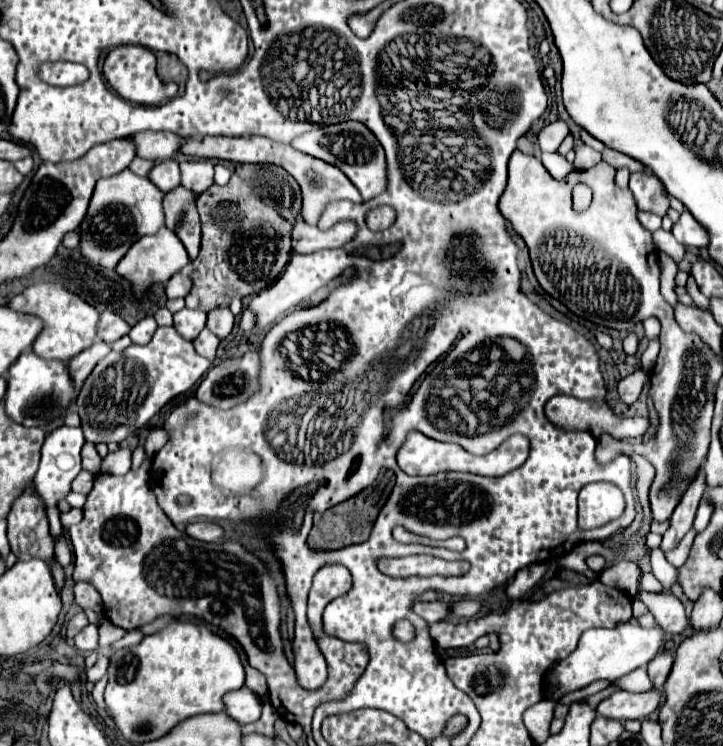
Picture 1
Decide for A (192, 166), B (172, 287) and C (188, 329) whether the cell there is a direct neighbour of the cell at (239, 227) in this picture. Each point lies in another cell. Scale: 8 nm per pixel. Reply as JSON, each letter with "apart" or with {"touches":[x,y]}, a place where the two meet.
{"A":{"touches":[205,189]},"B":{"touches":[192,284]},"C":{"touches":[196,307]}}

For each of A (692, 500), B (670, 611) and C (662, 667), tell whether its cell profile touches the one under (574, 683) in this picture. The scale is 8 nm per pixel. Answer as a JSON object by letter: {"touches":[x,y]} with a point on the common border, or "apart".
{"A":"apart","B":{"touches":[662,629]},"C":{"touches":[654,657]}}

